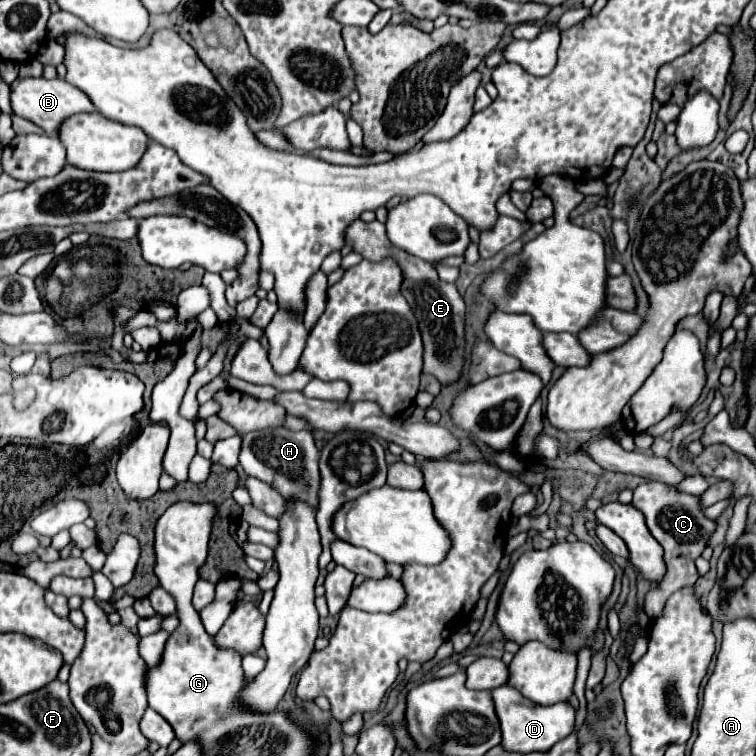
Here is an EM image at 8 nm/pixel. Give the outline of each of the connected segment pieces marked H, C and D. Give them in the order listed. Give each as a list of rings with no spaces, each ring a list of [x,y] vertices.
[[[275,427],[247,433],[243,435],[239,463],[247,475],[271,485],[285,499],[309,503],[313,509],[319,507],[319,489],[321,489],[319,449],[309,431],[291,431],[285,427]]]
[[[647,481],[647,483],[639,485],[633,491],[633,505],[645,515],[645,521],[647,521],[651,535],[661,543],[661,547],[665,551],[665,555],[663,555],[665,575],[657,583],[657,587],[645,595],[645,603],[643,603],[645,613],[651,619],[655,619],[657,615],[661,615],[665,601],[669,599],[669,595],[673,591],[687,587],[687,585],[695,585],[695,581],[699,577],[697,567],[695,567],[695,559],[709,545],[709,539],[717,529],[717,521],[709,519],[705,515],[699,495],[689,495],[689,493],[677,491],[675,487],[659,483],[659,481]]]
[[[511,685],[505,687],[497,687],[491,691],[493,693],[493,701],[495,701],[495,711],[501,723],[501,731],[503,731],[503,741],[501,745],[509,751],[519,751],[519,753],[535,753],[535,751],[549,751],[557,741],[569,737],[575,731],[575,713],[577,709],[567,703],[553,703],[553,705],[537,705],[533,701],[529,701],[527,697],[521,695],[521,691],[517,691]]]

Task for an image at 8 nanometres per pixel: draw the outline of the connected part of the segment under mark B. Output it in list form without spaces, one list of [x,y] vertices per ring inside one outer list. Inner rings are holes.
[[[17,79],[11,85],[11,107],[15,111],[15,115],[33,121],[35,125],[39,125],[49,137],[57,137],[61,125],[65,123],[65,119],[69,119],[75,113],[93,113],[95,105],[91,103],[91,99],[77,87],[73,87],[71,83],[63,81],[63,79]]]

